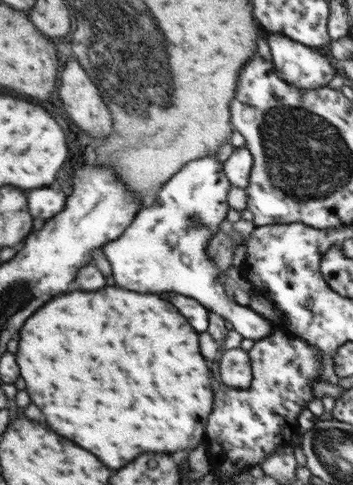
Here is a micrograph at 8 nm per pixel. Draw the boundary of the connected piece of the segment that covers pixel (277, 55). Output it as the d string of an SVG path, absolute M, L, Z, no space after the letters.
M266 33L271 64L279 77L300 89L324 87L334 77L328 61L302 43L279 33Z

